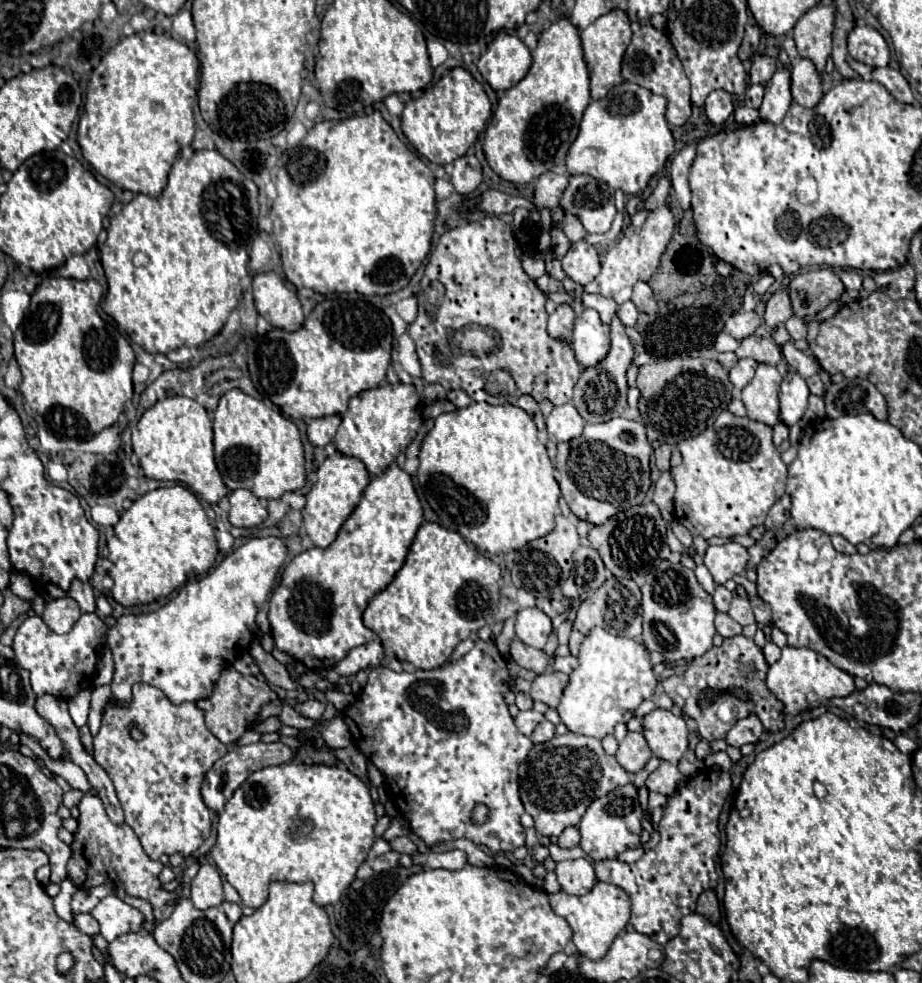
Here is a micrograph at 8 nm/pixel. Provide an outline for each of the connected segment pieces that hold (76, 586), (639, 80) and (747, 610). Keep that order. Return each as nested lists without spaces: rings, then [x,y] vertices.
[[[73,580],[71,584],[71,590],[67,592],[67,596],[75,598],[81,612],[87,614],[87,612],[95,612],[97,606],[95,606],[95,596],[93,596],[93,586],[91,584],[83,584],[79,580]]]
[[[649,22],[641,24],[641,30],[633,34],[631,44],[627,46],[623,58],[623,78],[635,82],[655,94],[667,98],[667,122],[673,126],[683,126],[691,116],[691,100],[689,100],[689,80],[683,72],[681,60],[675,54],[673,44],[669,42],[665,32],[659,32]]]
[[[739,596],[733,598],[731,608],[729,608],[729,616],[731,616],[733,620],[737,620],[741,626],[745,626],[745,624],[755,624],[755,618],[753,618],[753,610],[751,610],[749,600],[739,598]]]

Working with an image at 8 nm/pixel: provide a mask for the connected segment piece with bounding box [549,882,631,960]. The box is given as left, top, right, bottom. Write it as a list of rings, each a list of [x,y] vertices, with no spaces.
[[[597,882],[595,888],[585,894],[585,896],[571,896],[567,892],[557,892],[557,894],[549,894],[549,902],[551,908],[555,910],[555,914],[563,916],[571,930],[573,930],[573,944],[579,950],[581,956],[591,958],[591,960],[599,960],[601,956],[605,956],[605,952],[609,950],[613,938],[627,926],[629,922],[629,896],[613,886],[613,884],[605,884],[605,882]]]

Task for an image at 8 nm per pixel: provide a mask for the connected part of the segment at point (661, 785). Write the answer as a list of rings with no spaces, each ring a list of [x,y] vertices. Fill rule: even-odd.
[[[661,762],[659,768],[655,772],[649,774],[647,778],[647,788],[651,792],[659,792],[659,794],[673,794],[677,790],[677,784],[685,780],[685,776],[679,772],[679,768],[675,764],[669,764],[669,762]]]

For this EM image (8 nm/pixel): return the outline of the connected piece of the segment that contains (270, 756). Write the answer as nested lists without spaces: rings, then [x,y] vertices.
[[[257,742],[257,744],[247,744],[247,746],[239,746],[237,750],[229,752],[225,756],[225,762],[227,766],[225,768],[219,768],[215,764],[215,768],[211,768],[207,774],[205,774],[205,780],[203,780],[203,786],[201,786],[201,796],[205,800],[205,804],[221,814],[221,808],[225,808],[229,796],[233,796],[233,792],[247,780],[247,776],[255,770],[261,770],[265,766],[273,766],[273,764],[285,764],[285,762],[291,762],[295,758],[295,750],[285,746],[283,742],[273,742],[273,744],[265,744],[265,742]]]

